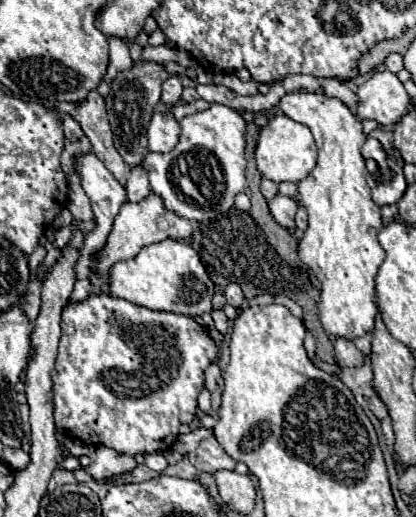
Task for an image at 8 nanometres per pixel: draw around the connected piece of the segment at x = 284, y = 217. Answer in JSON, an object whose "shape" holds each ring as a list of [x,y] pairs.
{"shape":[[[278,194],[268,202],[268,208],[282,228],[294,228],[294,214],[298,210],[298,204],[292,198]]]}

